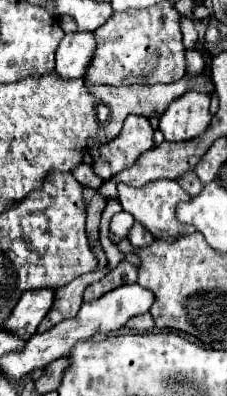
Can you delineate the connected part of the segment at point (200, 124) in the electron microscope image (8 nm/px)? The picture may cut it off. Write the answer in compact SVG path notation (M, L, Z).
M189 89L177 97L159 117L159 129L165 139L187 141L201 135L211 121L209 101L211 97L197 89Z

